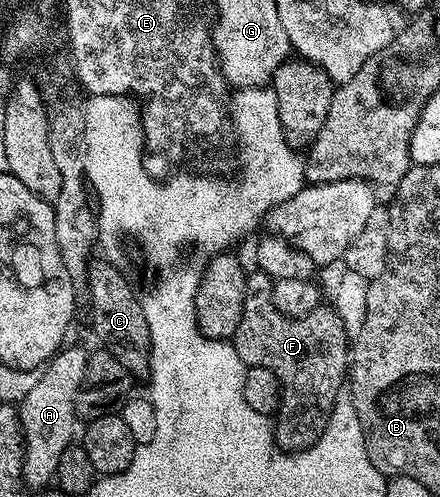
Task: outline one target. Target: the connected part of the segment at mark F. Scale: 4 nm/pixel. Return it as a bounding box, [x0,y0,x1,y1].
[230,270,350,452]

